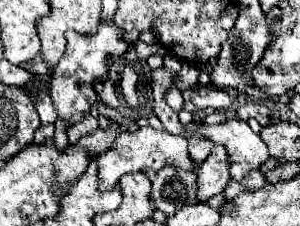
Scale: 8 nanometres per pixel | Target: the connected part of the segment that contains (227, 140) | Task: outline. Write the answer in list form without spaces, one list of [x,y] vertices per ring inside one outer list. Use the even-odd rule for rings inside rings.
[[[226,121],[220,125],[200,125],[198,133],[214,143],[222,143],[230,159],[230,175],[240,181],[244,173],[260,169],[260,165],[270,157],[266,143],[256,135],[246,121]]]

